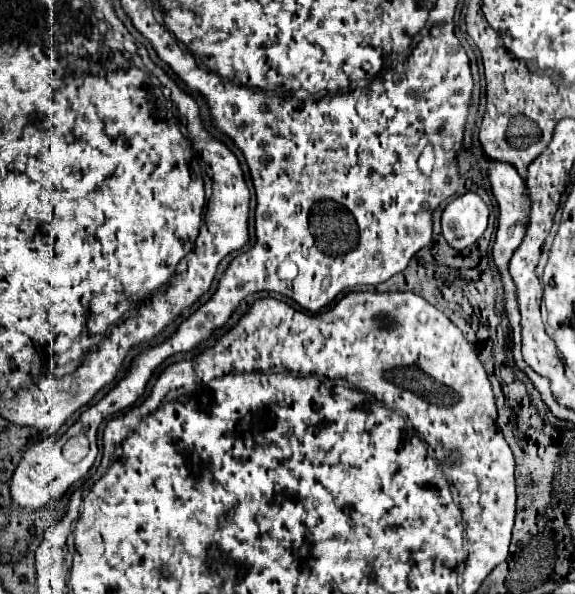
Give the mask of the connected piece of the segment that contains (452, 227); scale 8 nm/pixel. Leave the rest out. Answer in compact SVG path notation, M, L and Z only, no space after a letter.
M465 193L445 207L441 217L443 237L453 249L461 251L483 235L487 229L487 217L489 209L483 199L477 193Z

